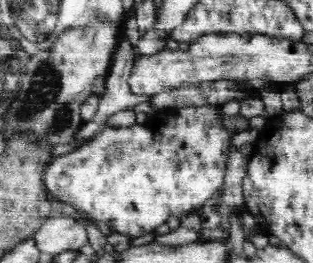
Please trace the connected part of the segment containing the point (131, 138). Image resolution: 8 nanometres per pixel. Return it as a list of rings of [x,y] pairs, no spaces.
[[[223,103],[173,106],[150,115],[151,124],[107,127],[88,143],[59,155],[45,172],[48,191],[75,209],[91,214],[121,234],[132,237],[153,233],[169,216],[185,218],[202,208],[223,186],[230,153],[231,134],[223,122]]]

